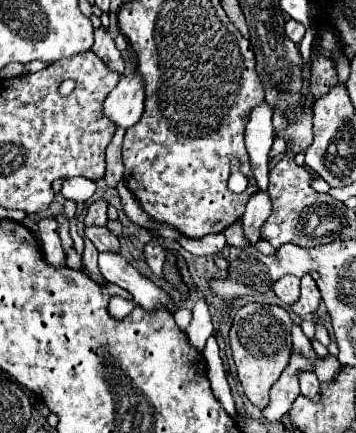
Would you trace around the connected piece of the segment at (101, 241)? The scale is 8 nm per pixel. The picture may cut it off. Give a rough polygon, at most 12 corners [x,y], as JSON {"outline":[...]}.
{"outline":[[85,227],[99,252],[121,252],[121,242],[107,227]]}

